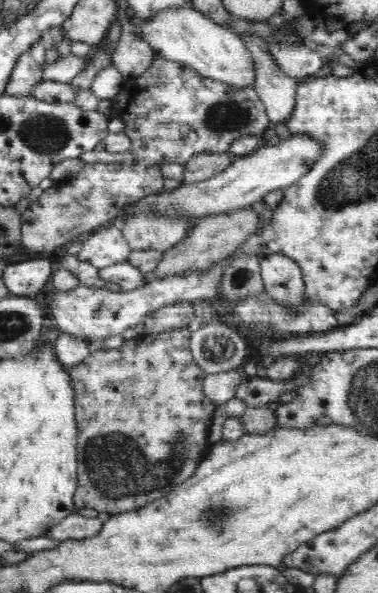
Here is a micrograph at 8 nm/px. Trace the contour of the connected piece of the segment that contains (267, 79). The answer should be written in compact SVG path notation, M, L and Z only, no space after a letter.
M239 35L253 56L255 64L254 90L265 104L266 114L273 125L285 125L295 109L297 83L285 75L268 52L267 39L260 35Z

